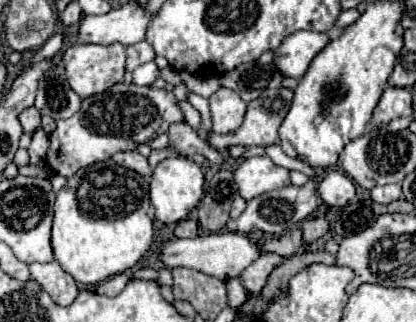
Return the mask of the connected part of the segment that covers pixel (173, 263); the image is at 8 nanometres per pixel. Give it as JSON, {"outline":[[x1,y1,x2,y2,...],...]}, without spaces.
{"outline":[[218,232,218,234,202,234,190,240,170,240,162,248,162,262,170,268,184,266,184,268,194,268,198,272,204,272,208,276,214,276,222,282,228,282,232,278,238,278,242,270,252,264,260,256,260,250,244,236,244,234,234,234,234,232]]}

